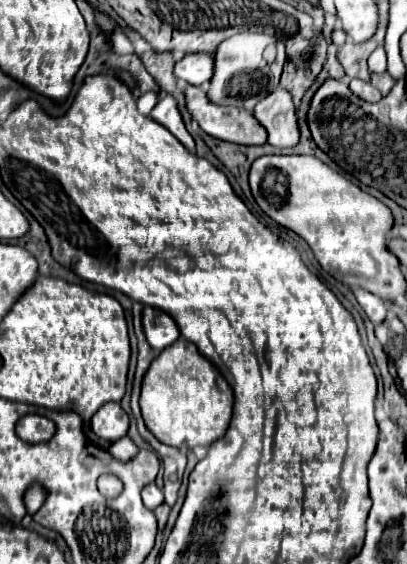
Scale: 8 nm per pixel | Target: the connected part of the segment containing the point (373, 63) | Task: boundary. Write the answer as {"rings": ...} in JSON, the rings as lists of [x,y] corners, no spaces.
{"rings":[[[377,48],[377,50],[369,56],[369,70],[371,70],[371,72],[377,72],[377,74],[383,74],[385,68],[387,68],[385,50],[383,50],[383,48]]]}

